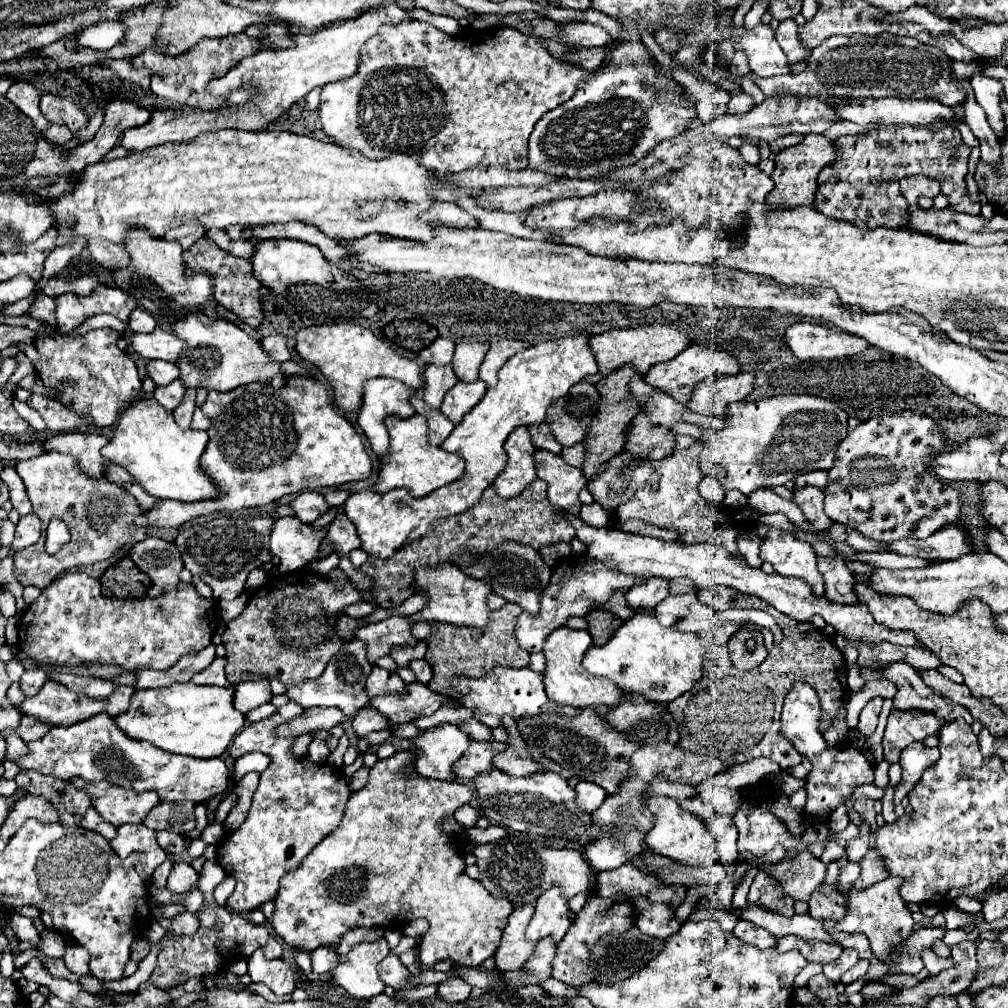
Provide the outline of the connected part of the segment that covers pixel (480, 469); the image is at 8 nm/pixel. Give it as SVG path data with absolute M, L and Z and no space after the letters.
M589 334L557 338L531 346L515 354L499 370L499 382L495 388L489 388L481 402L465 414L463 422L455 426L451 436L441 444L443 450L449 450L465 460L465 472L453 484L447 484L439 490L433 490L429 496L413 498L407 490L389 490L387 494L377 494L371 490L355 492L345 502L345 516L353 520L357 534L361 538L361 548L367 554L389 558L409 540L413 528L415 538L425 536L431 530L431 522L461 514L469 510L483 494L487 486L505 470L507 454L503 444L507 436L519 426L531 426L545 422L547 408L555 398L567 394L567 390L581 382L589 374L597 374L595 356L587 344Z

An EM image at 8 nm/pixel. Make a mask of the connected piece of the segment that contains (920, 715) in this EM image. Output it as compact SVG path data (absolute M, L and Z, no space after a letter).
M891 710L887 718L887 728L883 736L883 754L889 764L899 760L899 754L911 742L921 742L923 738L935 734L939 722L929 712L901 712Z

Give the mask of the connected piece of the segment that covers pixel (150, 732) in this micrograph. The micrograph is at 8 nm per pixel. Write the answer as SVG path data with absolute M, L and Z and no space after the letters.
M193 682L173 684L169 688L137 690L127 712L115 718L119 728L135 738L147 740L153 746L193 758L219 758L233 742L235 734L245 724L245 714L233 708L233 688L197 686Z

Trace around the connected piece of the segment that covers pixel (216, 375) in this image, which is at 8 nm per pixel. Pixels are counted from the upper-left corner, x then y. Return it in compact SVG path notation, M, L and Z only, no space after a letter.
M201 312L189 314L181 320L177 320L171 330L177 338L185 342L185 348L181 356L177 358L177 368L181 372L179 380L185 388L205 388L205 390L217 390L217 392L229 392L237 386L249 384L249 382L261 382L271 384L273 388L281 388L285 384L285 376L281 374L281 364L271 360L259 346L259 340L249 338L237 324L223 320L223 318L211 318Z

